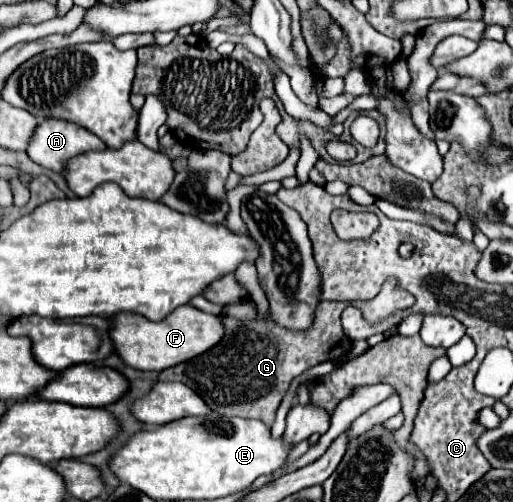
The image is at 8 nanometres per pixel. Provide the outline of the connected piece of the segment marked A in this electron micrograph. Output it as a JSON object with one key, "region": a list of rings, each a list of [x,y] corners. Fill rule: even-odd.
{"region":[[[47,119],[35,129],[35,139],[31,139],[27,155],[41,167],[63,175],[65,163],[71,157],[103,149],[107,149],[107,145],[87,129],[71,125],[69,121]]]}

